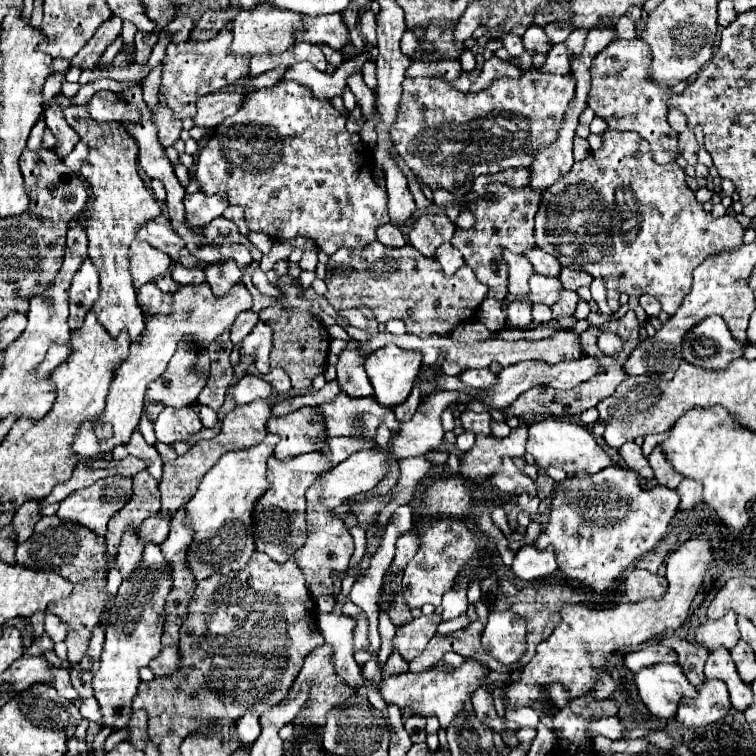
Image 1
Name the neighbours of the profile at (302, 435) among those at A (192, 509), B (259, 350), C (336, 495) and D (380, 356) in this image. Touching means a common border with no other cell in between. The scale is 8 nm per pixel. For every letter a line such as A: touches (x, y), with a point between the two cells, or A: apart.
A: touches (276, 443)
B: apart
C: apart
D: apart

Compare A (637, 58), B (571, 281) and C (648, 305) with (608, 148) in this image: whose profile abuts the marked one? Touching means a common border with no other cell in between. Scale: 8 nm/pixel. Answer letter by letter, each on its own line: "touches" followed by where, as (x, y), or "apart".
A: touches (647, 143)
B: touches (579, 270)
C: touches (653, 297)

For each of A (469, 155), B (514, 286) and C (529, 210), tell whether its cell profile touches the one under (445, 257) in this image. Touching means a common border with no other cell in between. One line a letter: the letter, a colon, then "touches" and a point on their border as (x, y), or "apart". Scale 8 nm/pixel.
A: apart
B: apart
C: touches (458, 250)

